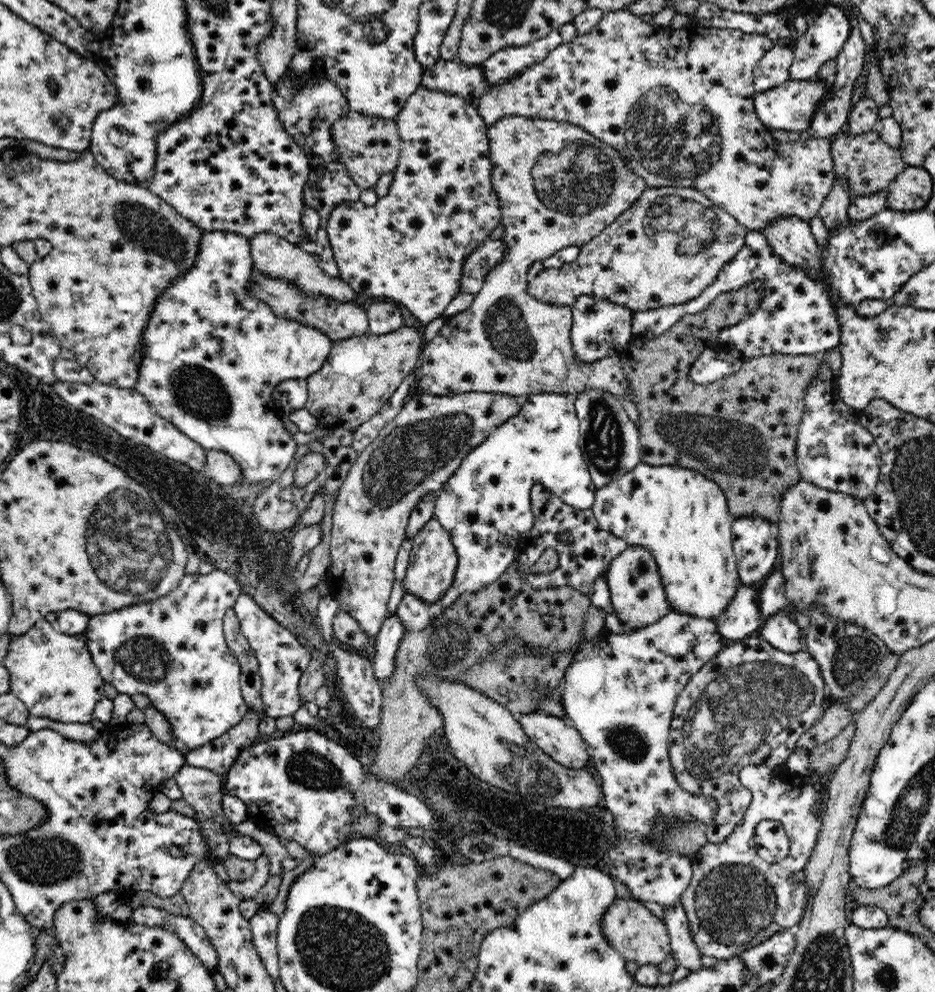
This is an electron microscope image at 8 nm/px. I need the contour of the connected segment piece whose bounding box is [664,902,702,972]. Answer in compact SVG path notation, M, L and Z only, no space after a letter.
M680 902L672 908L664 908L665 925L671 942L671 954L677 964L691 970L699 971L702 968L701 954L692 939L689 920L684 907Z

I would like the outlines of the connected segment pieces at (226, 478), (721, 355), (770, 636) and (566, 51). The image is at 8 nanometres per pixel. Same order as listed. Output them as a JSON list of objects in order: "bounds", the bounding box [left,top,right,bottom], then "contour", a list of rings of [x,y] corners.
[{"bounds":[206,450,244,486],"contour":[[[206,450],[208,469],[207,475],[218,484],[240,486],[244,484],[242,467],[228,453],[220,450]]]},{"bounds":[689,349,743,384],"contour":[[[709,349],[691,364],[689,378],[694,384],[710,384],[738,372],[743,362],[726,352]]]},{"bounds":[760,608,805,654],"contour":[[[786,608],[772,614],[763,624],[760,637],[788,654],[796,654],[805,648],[801,629]]]},{"bounds":[475,9,835,233],"contour":[[[620,9],[617,11],[607,11],[604,16],[598,21],[598,24],[592,28],[590,32],[586,32],[586,34],[576,35],[572,40],[569,40],[567,43],[560,44],[555,49],[552,49],[544,60],[540,62],[534,63],[530,65],[517,75],[514,75],[510,80],[502,81],[498,85],[492,86],[484,96],[480,96],[480,100],[475,104],[480,117],[484,120],[487,125],[493,125],[498,120],[505,118],[506,116],[518,116],[518,117],[530,117],[539,120],[548,120],[548,121],[562,121],[567,122],[572,125],[576,125],[581,129],[586,130],[588,133],[592,133],[594,138],[598,138],[602,143],[608,144],[612,146],[620,155],[623,156],[623,159],[627,162],[627,166],[630,167],[638,176],[642,177],[644,181],[646,181],[647,187],[688,187],[695,188],[698,191],[704,193],[704,196],[707,196],[717,207],[721,210],[728,212],[729,215],[733,217],[740,223],[742,228],[745,230],[753,230],[754,232],[764,233],[766,230],[766,226],[770,223],[774,223],[779,219],[785,217],[796,217],[796,219],[804,220],[806,223],[809,223],[817,214],[819,214],[819,210],[822,206],[822,202],[824,202],[824,198],[828,196],[828,192],[830,192],[830,188],[832,188],[832,184],[834,184],[835,180],[835,172],[833,171],[833,162],[832,162],[832,141],[830,139],[814,139],[802,141],[791,141],[788,143],[780,143],[774,136],[772,135],[772,130],[768,129],[758,117],[756,117],[756,110],[754,109],[754,98],[755,91],[753,88],[753,77],[755,76],[754,68],[758,64],[759,60],[764,56],[768,50],[770,50],[774,46],[773,39],[765,34],[758,34],[757,32],[752,32],[748,34],[747,32],[742,32],[740,30],[731,29],[731,28],[708,28],[702,27],[702,25],[697,26],[696,24],[690,24],[689,26],[682,27],[681,29],[671,29],[670,26],[656,26],[651,23],[648,24],[644,22],[640,17],[630,13],[628,9]]]}]

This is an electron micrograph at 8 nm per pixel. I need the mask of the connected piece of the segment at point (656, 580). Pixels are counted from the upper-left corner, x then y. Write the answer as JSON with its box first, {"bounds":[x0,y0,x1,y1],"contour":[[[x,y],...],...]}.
{"bounds":[606,546,671,631],"contour":[[[630,546],[616,556],[606,573],[613,613],[628,631],[640,631],[666,617],[671,606],[668,603],[657,562],[649,550]]]}

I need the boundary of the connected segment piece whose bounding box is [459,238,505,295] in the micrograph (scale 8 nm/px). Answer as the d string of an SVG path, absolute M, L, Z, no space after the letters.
M502 238L483 240L463 260L462 276L459 284L459 292L475 295L484 284L487 272L499 263L505 255L505 242Z

